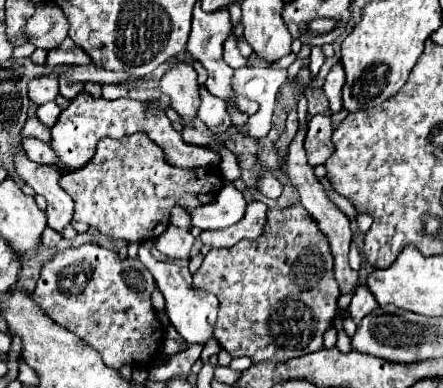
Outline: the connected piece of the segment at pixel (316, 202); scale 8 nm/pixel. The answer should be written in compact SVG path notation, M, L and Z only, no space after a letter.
M299 128L299 132L295 134L295 140L291 142L291 156L289 156L289 174L287 178L291 180L291 184L299 190L301 196L301 204L305 206L305 210L311 214L311 218L317 222L319 230L325 234L325 238L329 240L331 246L331 254L335 258L335 280L339 282L341 294L349 294L357 288L357 272L351 270L349 262L347 262L347 252L349 252L349 244L351 244L351 228L349 228L349 218L329 200L329 196L325 194L323 186L319 184L319 178L313 174L313 168L307 164L307 156L305 156L305 148L303 148L303 140L305 140L305 128Z

